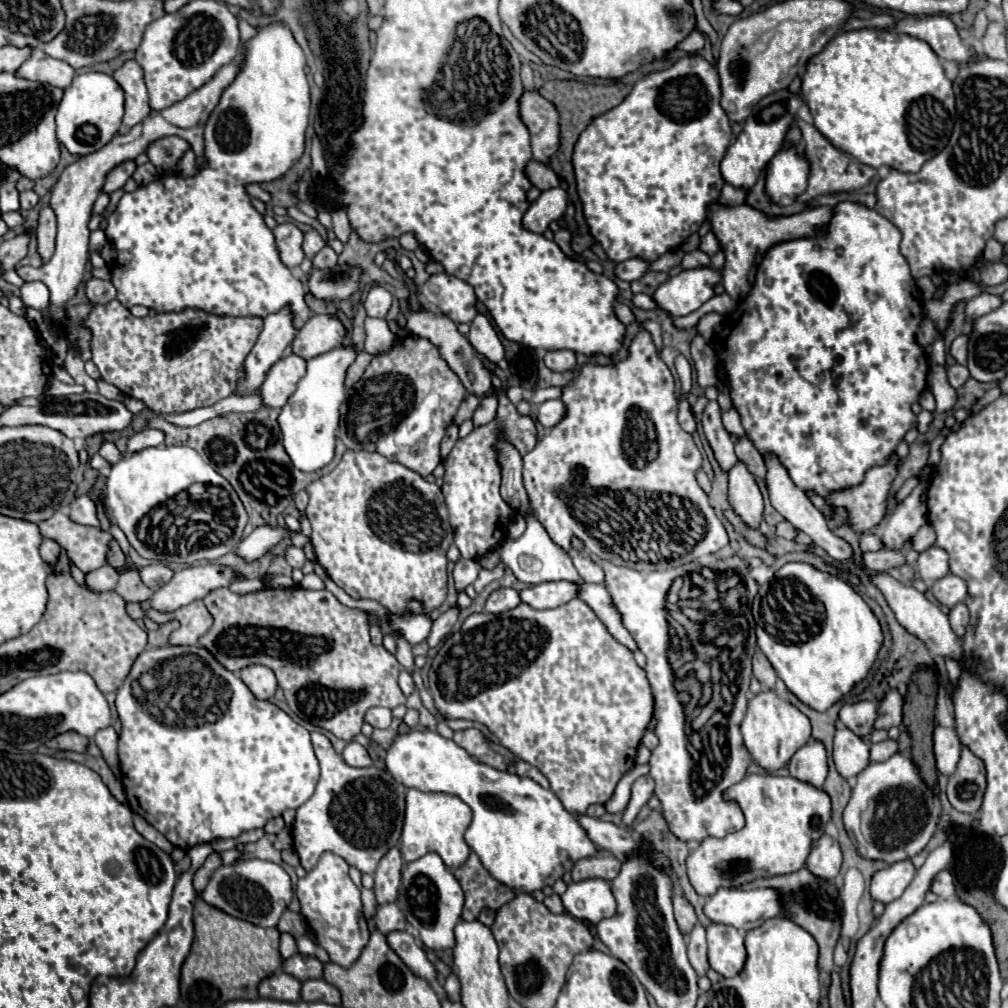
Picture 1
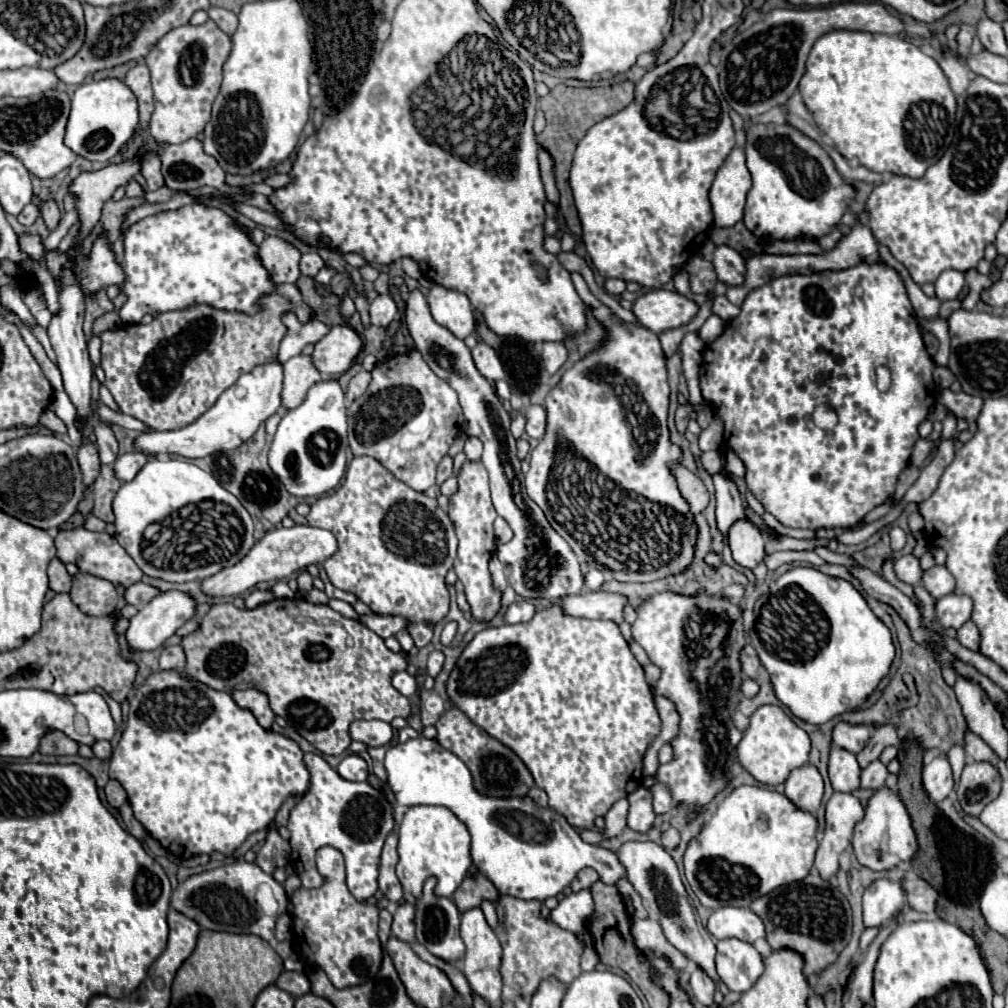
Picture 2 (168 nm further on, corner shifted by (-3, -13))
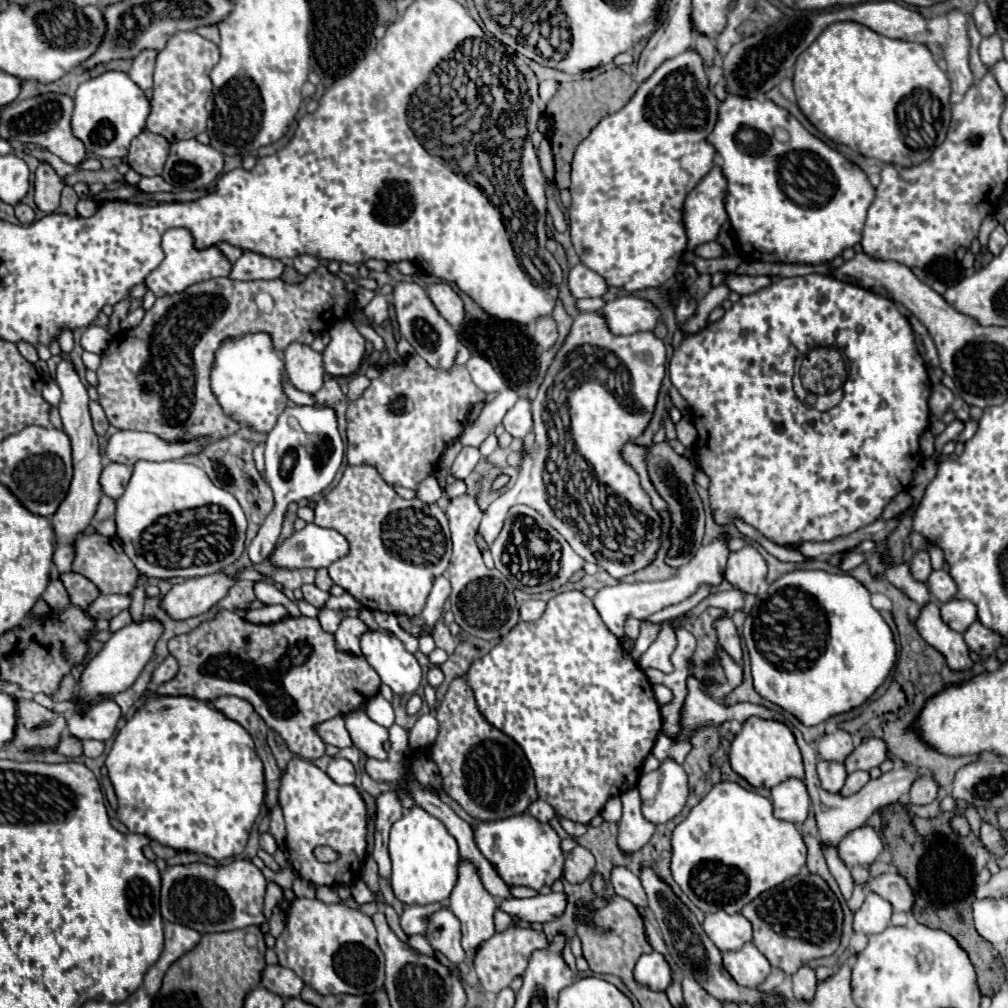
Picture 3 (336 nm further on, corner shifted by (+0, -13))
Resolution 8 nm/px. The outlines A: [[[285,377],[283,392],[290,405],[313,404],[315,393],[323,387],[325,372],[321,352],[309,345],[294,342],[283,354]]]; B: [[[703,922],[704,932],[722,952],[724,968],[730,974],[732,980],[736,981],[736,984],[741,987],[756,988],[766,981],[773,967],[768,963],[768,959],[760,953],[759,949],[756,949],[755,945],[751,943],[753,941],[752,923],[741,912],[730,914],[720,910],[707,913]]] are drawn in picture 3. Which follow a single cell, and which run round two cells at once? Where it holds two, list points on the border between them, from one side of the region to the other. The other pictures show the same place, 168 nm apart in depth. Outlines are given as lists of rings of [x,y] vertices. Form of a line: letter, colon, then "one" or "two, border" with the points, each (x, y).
A: two, border (285, 376), (296, 388), (313, 397)
B: two, border (750, 942), (746, 942), (736, 950), (722, 952)

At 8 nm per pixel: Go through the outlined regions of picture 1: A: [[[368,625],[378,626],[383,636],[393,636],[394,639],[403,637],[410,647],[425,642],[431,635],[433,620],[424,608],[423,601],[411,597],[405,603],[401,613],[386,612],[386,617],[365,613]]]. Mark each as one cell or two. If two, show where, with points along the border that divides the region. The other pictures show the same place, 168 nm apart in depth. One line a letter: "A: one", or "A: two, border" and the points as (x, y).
A: one

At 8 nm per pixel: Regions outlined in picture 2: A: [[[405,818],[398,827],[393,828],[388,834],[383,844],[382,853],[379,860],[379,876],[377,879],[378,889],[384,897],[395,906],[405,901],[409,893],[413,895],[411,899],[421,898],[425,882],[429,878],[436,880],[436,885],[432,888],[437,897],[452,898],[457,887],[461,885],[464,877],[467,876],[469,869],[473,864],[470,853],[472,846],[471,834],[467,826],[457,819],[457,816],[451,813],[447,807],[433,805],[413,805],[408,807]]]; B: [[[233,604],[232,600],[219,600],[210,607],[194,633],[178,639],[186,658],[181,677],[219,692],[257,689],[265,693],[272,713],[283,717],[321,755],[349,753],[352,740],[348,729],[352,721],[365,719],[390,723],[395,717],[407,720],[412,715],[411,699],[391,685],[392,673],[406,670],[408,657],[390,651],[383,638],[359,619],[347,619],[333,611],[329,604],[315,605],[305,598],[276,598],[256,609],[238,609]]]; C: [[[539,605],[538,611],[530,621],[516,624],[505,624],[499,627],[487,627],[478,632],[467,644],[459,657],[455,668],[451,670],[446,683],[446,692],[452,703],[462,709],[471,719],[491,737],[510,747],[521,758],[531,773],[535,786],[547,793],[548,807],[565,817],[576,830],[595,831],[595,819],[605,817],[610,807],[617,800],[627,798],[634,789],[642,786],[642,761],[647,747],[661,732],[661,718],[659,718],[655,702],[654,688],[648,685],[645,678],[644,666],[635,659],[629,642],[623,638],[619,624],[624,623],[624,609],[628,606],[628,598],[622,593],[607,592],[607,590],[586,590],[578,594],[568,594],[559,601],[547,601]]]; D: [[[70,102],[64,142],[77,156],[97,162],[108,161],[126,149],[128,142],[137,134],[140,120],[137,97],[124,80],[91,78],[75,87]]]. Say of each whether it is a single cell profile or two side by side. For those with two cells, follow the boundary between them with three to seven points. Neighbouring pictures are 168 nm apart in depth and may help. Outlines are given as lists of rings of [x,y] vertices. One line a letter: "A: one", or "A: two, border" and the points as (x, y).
A: two, border (397, 827), (396, 853), (398, 859), (395, 866), (395, 874), (402, 891), (406, 895)
B: one
C: two, border (559, 601), (560, 606), (568, 614), (611, 620), (617, 626)
D: one

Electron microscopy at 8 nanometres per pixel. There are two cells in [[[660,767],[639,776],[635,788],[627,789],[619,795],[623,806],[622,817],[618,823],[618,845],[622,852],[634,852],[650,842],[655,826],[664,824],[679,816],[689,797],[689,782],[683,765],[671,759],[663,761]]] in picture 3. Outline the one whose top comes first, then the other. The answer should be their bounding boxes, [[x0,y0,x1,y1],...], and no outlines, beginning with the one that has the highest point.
[[637,759,689,826],[618,787,655,852]]

